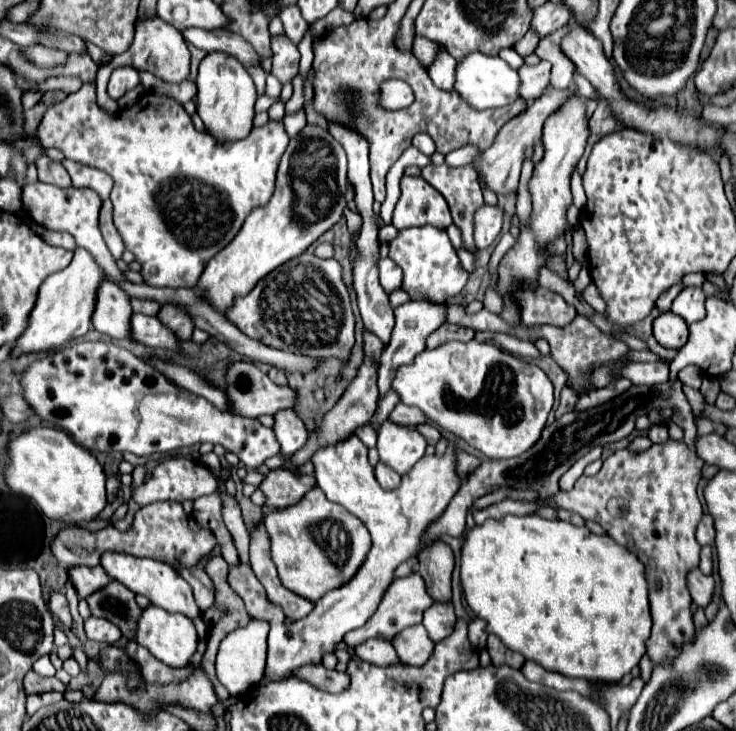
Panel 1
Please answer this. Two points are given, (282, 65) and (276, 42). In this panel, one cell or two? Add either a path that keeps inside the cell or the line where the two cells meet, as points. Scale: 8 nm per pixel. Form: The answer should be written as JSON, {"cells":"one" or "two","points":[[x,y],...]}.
{"cells":"one","points":[[282,57]]}

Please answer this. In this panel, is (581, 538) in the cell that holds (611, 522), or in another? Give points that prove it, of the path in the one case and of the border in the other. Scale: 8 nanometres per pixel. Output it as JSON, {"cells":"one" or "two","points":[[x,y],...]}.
{"cells":"two","points":[[607,534],[619,545],[625,547],[627,551],[636,555],[637,559],[645,566],[645,577],[647,578],[650,592]]}

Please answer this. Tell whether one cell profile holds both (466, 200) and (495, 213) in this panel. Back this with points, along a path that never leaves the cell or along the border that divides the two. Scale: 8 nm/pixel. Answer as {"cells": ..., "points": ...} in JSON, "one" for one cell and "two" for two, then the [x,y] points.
{"cells":"two","points":[[478,250],[475,247],[473,239],[473,215],[475,214],[475,211],[478,211],[479,207],[482,207],[484,204]]}

